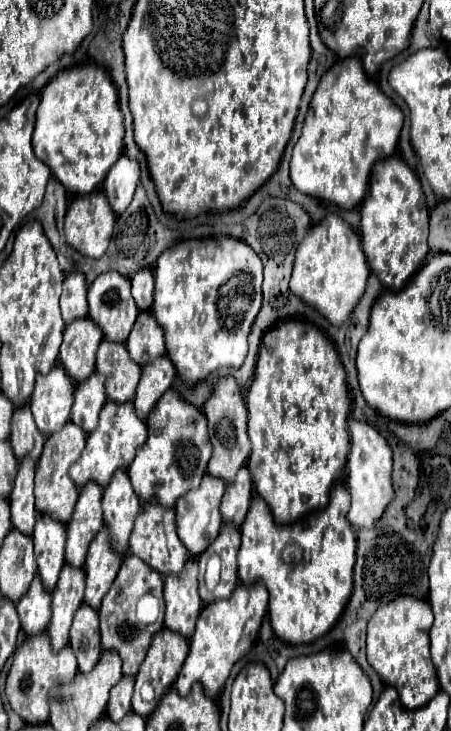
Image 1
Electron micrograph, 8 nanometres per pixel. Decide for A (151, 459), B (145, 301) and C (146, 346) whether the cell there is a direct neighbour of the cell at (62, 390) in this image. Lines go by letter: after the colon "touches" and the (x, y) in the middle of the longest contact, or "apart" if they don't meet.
A: apart
B: apart
C: apart

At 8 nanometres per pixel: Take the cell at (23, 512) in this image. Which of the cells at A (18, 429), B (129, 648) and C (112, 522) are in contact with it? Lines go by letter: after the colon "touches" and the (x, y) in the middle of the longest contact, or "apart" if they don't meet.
A: touches (31, 458)
B: apart
C: apart

